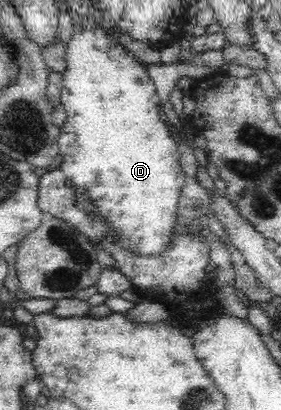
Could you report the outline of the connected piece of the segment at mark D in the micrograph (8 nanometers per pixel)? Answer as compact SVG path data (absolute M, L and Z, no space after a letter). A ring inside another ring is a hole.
M87 20L85 24L77 26L73 36L71 36L71 42L67 44L67 70L63 72L62 75L62 91L61 91L61 102L65 106L65 111L67 111L67 120L64 126L60 129L60 136L58 139L58 153L61 156L61 165L53 170L47 171L40 177L38 188L37 188L37 204L43 212L49 212L51 216L57 217L58 219L64 220L66 223L74 226L96 247L102 248L103 242L107 240L110 236L115 237L116 245L122 246L129 253L133 254L143 254L145 257L157 256L161 253L165 253L167 246L171 244L171 237L173 236L173 231L178 223L180 223L181 217L178 214L178 200L181 189L186 186L187 175L181 167L181 162L179 160L179 154L177 154L177 146L171 138L170 131L166 126L165 119L160 118L160 108L161 103L159 97L156 93L156 88L154 82L147 75L147 71L143 70L144 65L139 64L135 60L133 54L125 52L123 46L119 46L115 42L113 36L107 36L105 28L97 26L97 20ZM77 194L87 194L91 198L95 210L93 212L85 212L80 210L75 205L75 196Z

